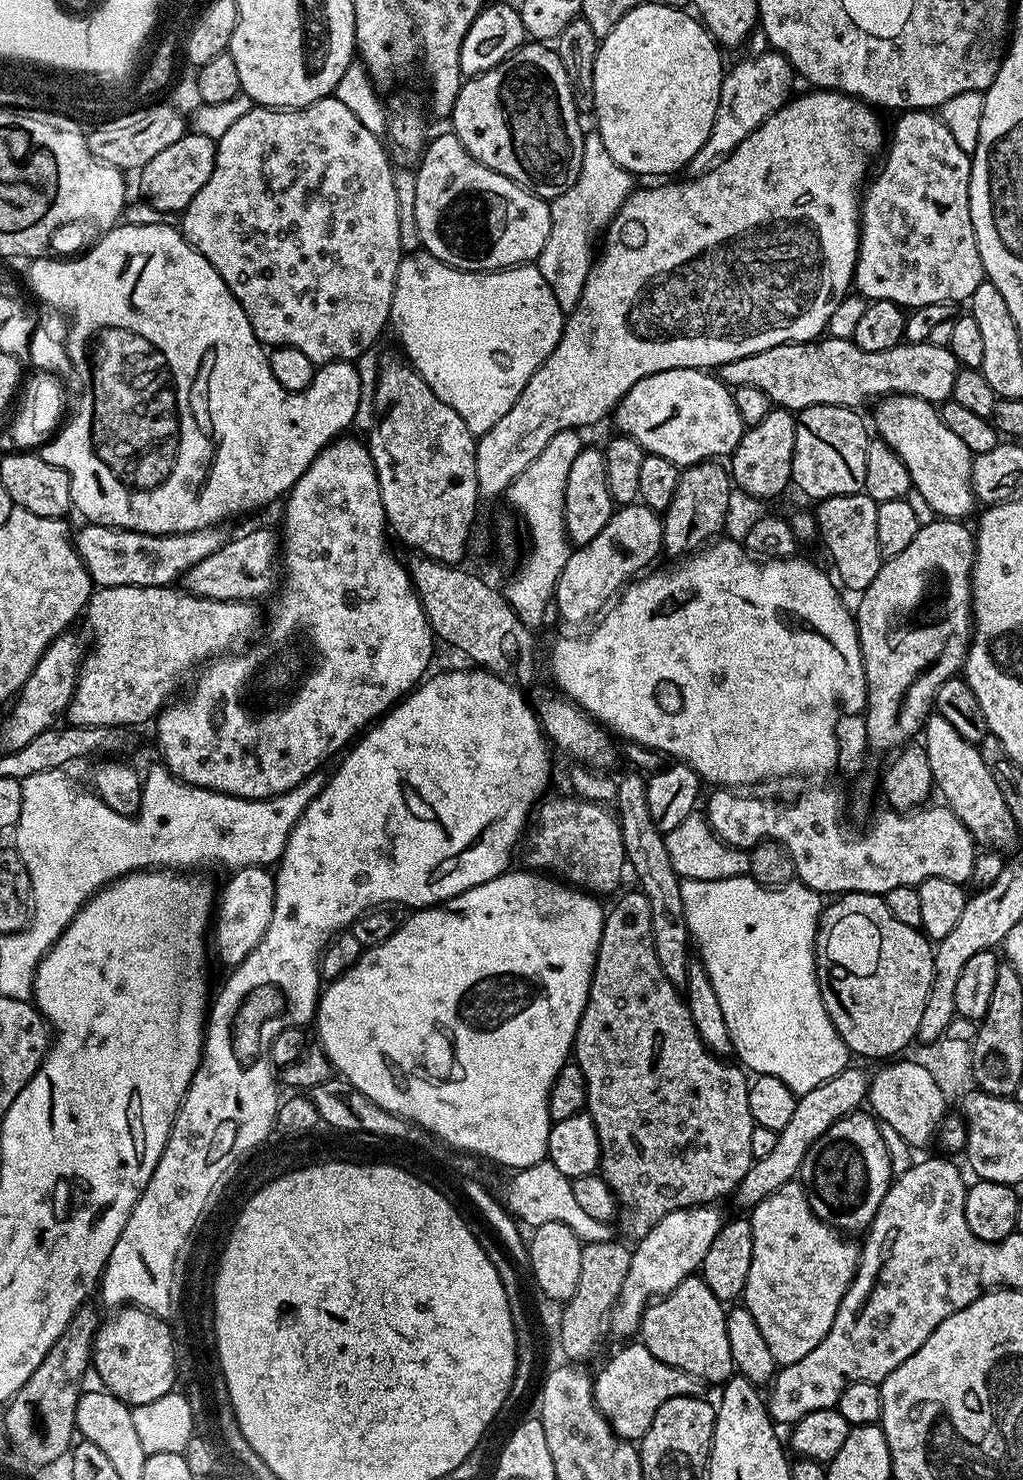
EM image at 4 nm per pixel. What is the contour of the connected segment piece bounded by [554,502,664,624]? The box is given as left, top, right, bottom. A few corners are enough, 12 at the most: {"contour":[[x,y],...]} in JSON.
{"contour":[[617,507],[570,552],[554,608],[568,624],[603,613],[661,555],[661,513]]}

